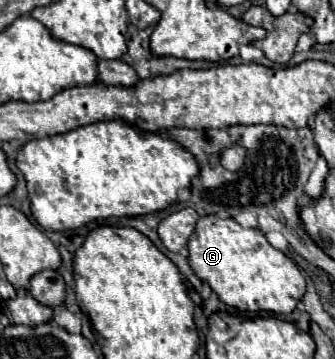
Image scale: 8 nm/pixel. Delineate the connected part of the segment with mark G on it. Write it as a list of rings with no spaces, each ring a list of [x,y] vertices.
[[[201,217],[189,237],[189,265],[217,297],[239,311],[271,311],[289,315],[305,295],[305,279],[295,263],[277,251],[259,229],[245,229],[235,219]]]

